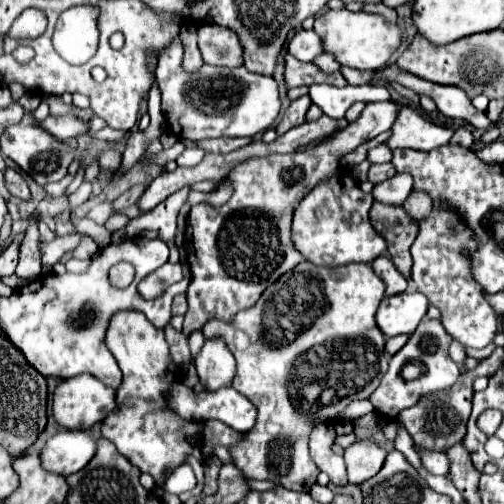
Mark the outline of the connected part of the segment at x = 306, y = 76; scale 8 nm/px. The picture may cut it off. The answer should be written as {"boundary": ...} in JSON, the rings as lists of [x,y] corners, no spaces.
{"boundary":[[[287,55],[285,63],[287,63],[285,65],[285,81],[287,81],[289,89],[299,87],[299,85],[315,85],[315,83],[329,83],[329,85],[337,85],[337,87],[347,85],[341,71],[325,73],[315,63],[303,63],[303,61],[295,59],[293,55]]]}

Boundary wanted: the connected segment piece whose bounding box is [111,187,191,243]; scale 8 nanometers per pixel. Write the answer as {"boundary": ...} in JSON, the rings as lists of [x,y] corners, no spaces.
{"boundary":[[[183,187],[179,193],[173,193],[167,197],[167,201],[163,201],[155,211],[149,211],[147,215],[139,215],[135,217],[125,229],[121,231],[115,231],[113,233],[113,239],[111,243],[121,243],[129,237],[135,237],[141,229],[153,229],[153,231],[159,231],[161,239],[165,243],[169,243],[173,237],[175,237],[175,231],[177,231],[177,213],[181,209],[181,205],[187,201],[191,193],[191,187]]]}

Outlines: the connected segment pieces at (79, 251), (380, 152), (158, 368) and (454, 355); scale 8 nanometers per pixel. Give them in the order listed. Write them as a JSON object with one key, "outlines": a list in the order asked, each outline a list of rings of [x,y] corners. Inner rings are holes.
{"outlines":[[[[89,236],[83,238],[81,241],[81,245],[71,253],[71,255],[65,255],[61,261],[65,263],[69,257],[75,257],[76,259],[88,260],[95,251],[99,249],[99,246],[93,241],[93,239]]],[[[377,145],[377,147],[369,149],[367,159],[369,159],[369,163],[387,163],[393,159],[393,151],[387,145]]],[[[123,311],[121,315],[115,315],[109,323],[105,343],[117,359],[119,369],[123,371],[123,383],[117,389],[119,407],[111,415],[107,415],[101,433],[135,467],[139,467],[143,473],[149,473],[155,483],[163,483],[173,469],[187,463],[185,457],[195,447],[200,451],[202,461],[205,461],[215,455],[217,446],[233,449],[241,443],[243,433],[227,427],[225,423],[183,419],[169,407],[167,393],[175,381],[175,373],[167,373],[171,363],[169,343],[163,329],[151,325],[143,313]],[[201,427],[209,428],[205,430],[209,439],[205,437]]],[[[451,343],[451,351],[449,351],[449,355],[451,355],[451,359],[461,367],[461,375],[465,375],[465,373],[469,373],[469,369],[465,367],[465,359],[467,359],[467,353],[465,353],[465,347],[461,345],[461,343]]]]}

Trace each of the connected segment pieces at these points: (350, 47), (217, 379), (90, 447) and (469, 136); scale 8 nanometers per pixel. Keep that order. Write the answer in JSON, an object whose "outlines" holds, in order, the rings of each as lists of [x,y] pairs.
{"outlines":[[[[345,7],[329,9],[327,13],[319,15],[315,19],[313,29],[323,39],[325,51],[333,53],[341,65],[355,67],[355,69],[369,69],[369,71],[387,67],[393,51],[401,45],[403,39],[403,31],[397,23],[389,23],[385,17],[373,13],[361,13],[361,11],[353,13]]],[[[221,337],[205,339],[205,345],[195,357],[195,367],[207,391],[227,387],[235,377],[235,357]]],[[[59,431],[41,449],[43,467],[59,475],[73,475],[83,469],[97,451],[97,439],[91,431]]],[[[459,127],[459,129],[455,131],[453,139],[451,139],[453,145],[463,145],[463,147],[471,147],[473,141],[475,141],[475,139],[473,139],[473,133],[471,133],[469,129],[465,129],[465,127]]]]}

